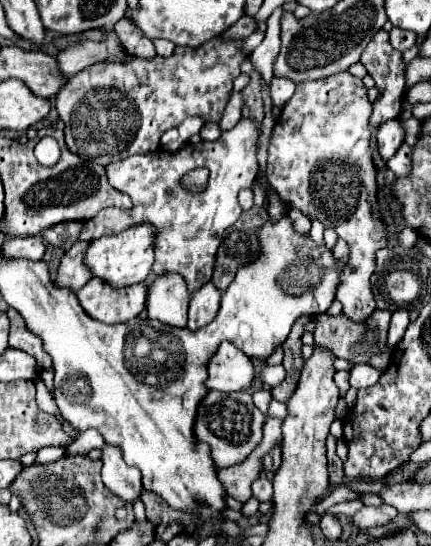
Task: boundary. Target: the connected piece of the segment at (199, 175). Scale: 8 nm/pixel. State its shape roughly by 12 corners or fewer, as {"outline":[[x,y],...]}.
{"outline":[[195,169],[183,177],[189,191],[203,191],[207,169]]}

